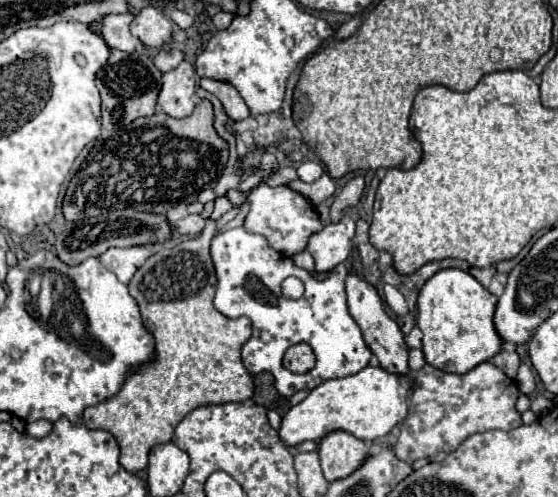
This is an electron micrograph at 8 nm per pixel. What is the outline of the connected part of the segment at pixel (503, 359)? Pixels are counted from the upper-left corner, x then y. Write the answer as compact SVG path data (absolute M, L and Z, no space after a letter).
M501 350L497 356L491 358L491 362L501 368L509 378L515 378L517 376L517 368L519 368L519 354L517 352L507 352L507 350Z

